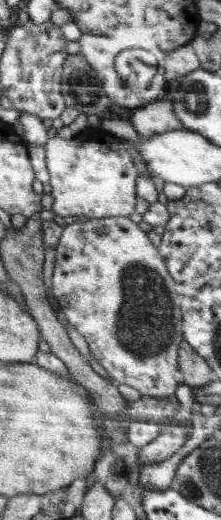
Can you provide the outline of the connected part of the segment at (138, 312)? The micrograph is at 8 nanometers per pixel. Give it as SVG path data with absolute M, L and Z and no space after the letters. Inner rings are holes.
M110 217L101 219L89 219L88 221L78 221L67 225L65 232L61 233L60 243L56 247L56 261L52 275L52 292L61 310L65 313L68 323L75 327L76 331L84 337L88 343L91 355L110 375L110 379L116 383L124 383L140 391L142 396L152 396L163 398L174 394L178 381L176 381L176 371L178 371L178 345L182 343L182 334L180 325L182 325L182 316L180 315L179 297L176 291L176 283L169 271L164 267L164 258L158 257L156 247L150 243L148 235L128 217ZM97 229L104 229L104 234L97 232Z

